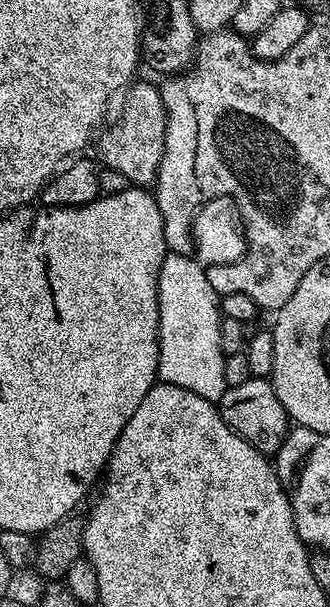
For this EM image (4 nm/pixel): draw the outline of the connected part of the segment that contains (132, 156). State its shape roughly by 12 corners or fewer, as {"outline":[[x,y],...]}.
{"outline":[[159,86],[99,132],[101,164],[131,186],[155,184],[166,141]]}

